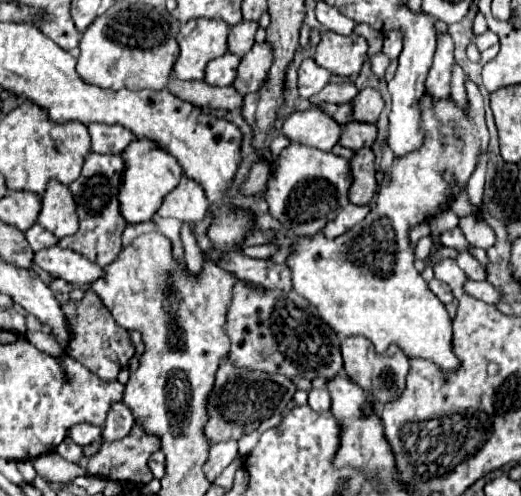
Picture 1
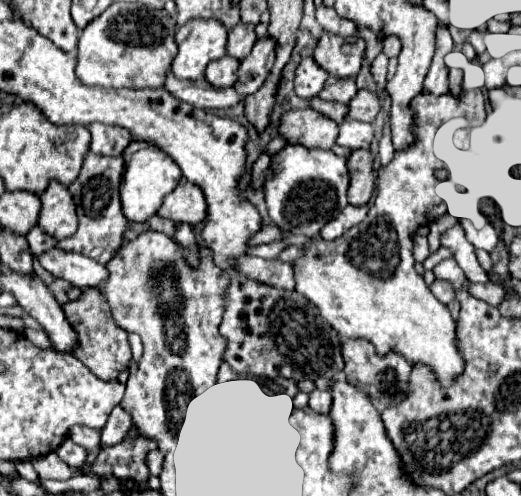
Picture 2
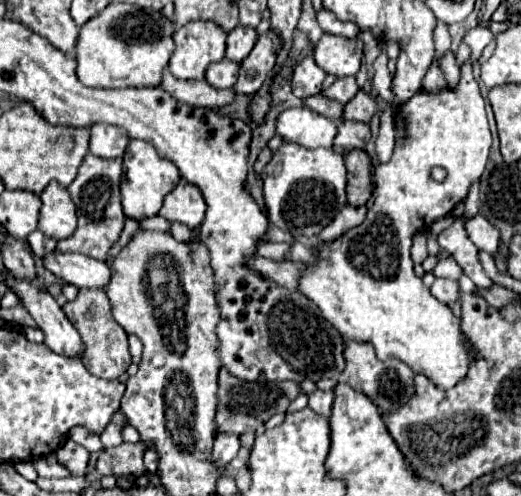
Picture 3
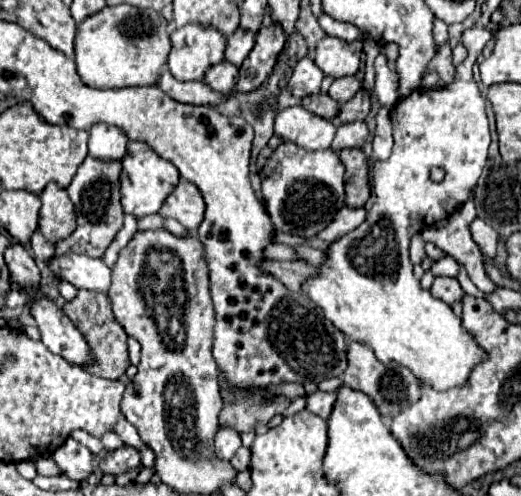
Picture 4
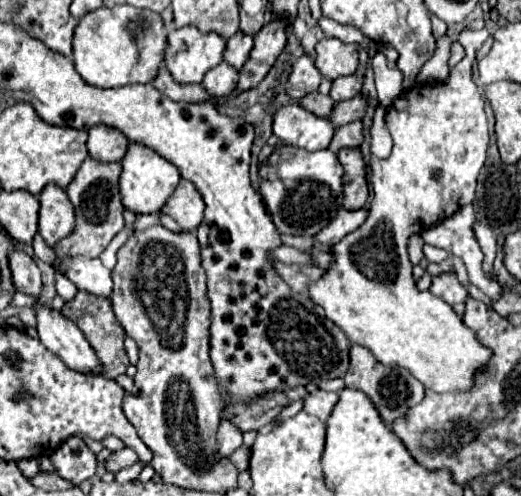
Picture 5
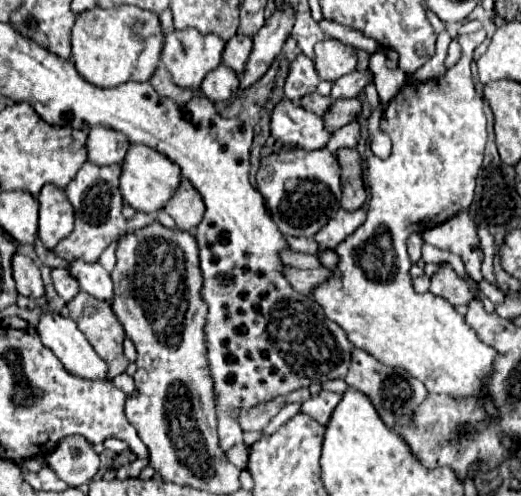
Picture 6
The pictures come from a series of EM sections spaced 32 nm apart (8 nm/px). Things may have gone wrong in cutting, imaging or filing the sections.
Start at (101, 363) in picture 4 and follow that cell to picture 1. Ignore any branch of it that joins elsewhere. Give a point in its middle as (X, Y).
(105, 348)

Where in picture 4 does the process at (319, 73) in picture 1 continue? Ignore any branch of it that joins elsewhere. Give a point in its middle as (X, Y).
(307, 79)

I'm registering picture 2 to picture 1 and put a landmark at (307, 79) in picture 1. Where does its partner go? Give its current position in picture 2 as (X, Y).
(307, 79)

